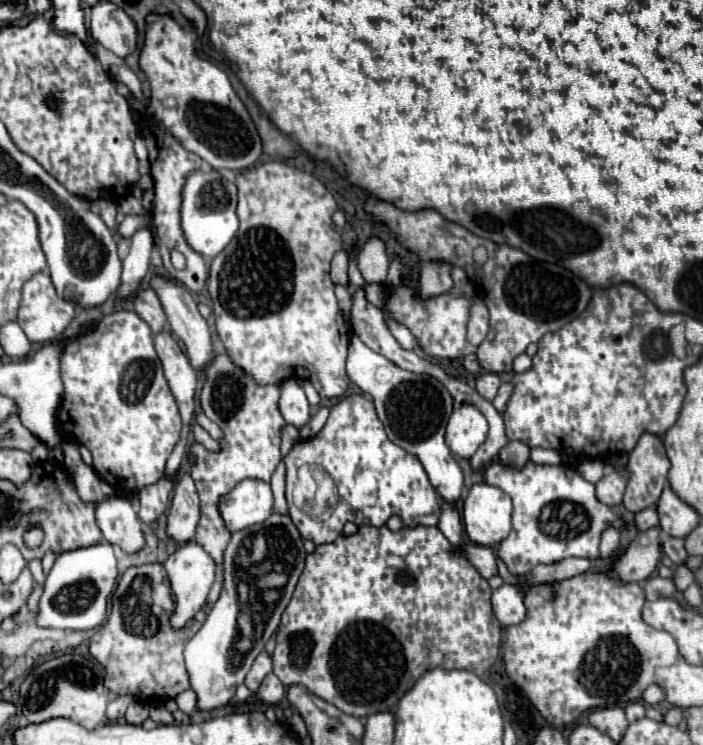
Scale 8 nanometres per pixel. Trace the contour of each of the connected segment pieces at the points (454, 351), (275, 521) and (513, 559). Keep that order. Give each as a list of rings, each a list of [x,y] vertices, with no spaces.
[[[452,267],[452,279],[456,287],[448,295],[434,297],[430,301],[418,299],[418,295],[412,289],[398,287],[394,295],[388,295],[384,311],[390,311],[400,323],[404,323],[412,335],[416,337],[418,344],[430,357],[442,357],[442,359],[462,359],[468,355],[470,345],[466,341],[466,321],[468,321],[468,309],[472,305],[474,287],[468,279],[468,275],[460,267]]]
[[[272,513],[264,523],[250,525],[248,529],[236,531],[224,551],[224,585],[218,601],[212,605],[212,609],[206,615],[204,625],[200,631],[188,641],[184,649],[184,659],[186,659],[186,669],[190,675],[190,687],[196,691],[200,703],[200,711],[210,711],[216,707],[226,705],[234,693],[236,687],[244,681],[244,675],[252,667],[254,659],[264,651],[264,645],[276,631],[280,623],[280,615],[286,609],[294,587],[298,583],[298,577],[304,569],[304,559],[306,551],[302,545],[302,537],[292,523],[290,515],[280,515]]]
[[[494,459],[484,471],[484,483],[500,487],[514,503],[512,531],[498,545],[498,557],[516,575],[530,573],[536,565],[552,565],[568,557],[594,559],[598,557],[600,533],[610,525],[624,527],[624,521],[596,499],[594,485],[580,479],[566,465],[536,465],[528,461],[522,467],[510,467]]]

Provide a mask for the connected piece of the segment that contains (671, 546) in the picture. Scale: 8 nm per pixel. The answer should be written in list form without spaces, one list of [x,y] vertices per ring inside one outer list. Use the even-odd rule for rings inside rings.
[[[668,537],[662,541],[662,551],[670,557],[670,561],[674,565],[682,565],[686,559],[686,551],[684,551],[684,539],[678,537]]]

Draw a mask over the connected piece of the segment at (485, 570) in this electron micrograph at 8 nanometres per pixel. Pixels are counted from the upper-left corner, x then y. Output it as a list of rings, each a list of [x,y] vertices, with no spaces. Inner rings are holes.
[[[466,543],[466,545],[462,545],[462,551],[484,579],[490,579],[492,575],[496,575],[496,555],[490,547]]]

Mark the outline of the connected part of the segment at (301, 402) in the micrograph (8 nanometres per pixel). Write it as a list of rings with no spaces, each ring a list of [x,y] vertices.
[[[286,379],[280,385],[280,413],[290,425],[306,425],[310,421],[310,405],[296,379]]]

